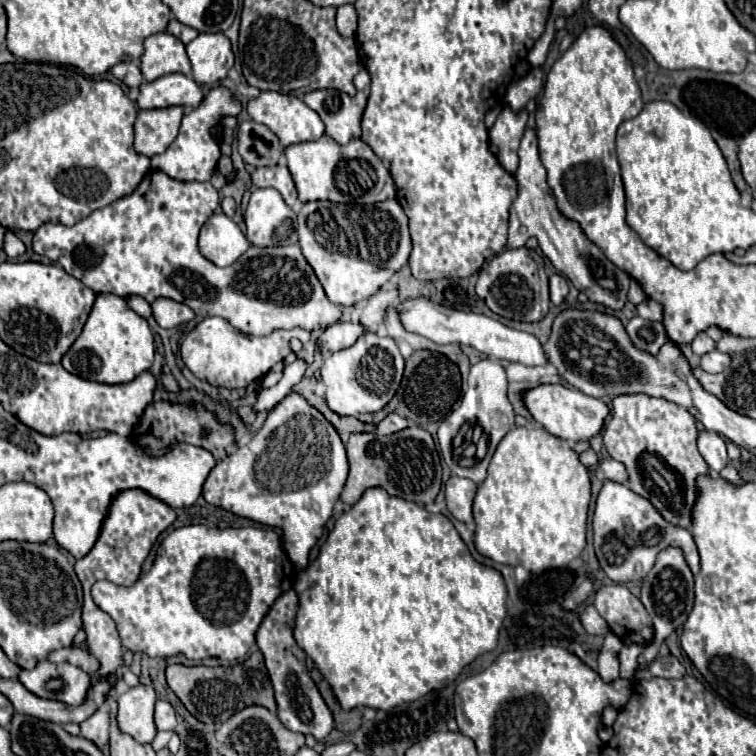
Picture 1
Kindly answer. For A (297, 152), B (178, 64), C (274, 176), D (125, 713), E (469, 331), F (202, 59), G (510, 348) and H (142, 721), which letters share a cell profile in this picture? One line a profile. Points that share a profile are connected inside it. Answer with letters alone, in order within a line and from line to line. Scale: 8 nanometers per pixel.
A
B
C
D H
E G
F

